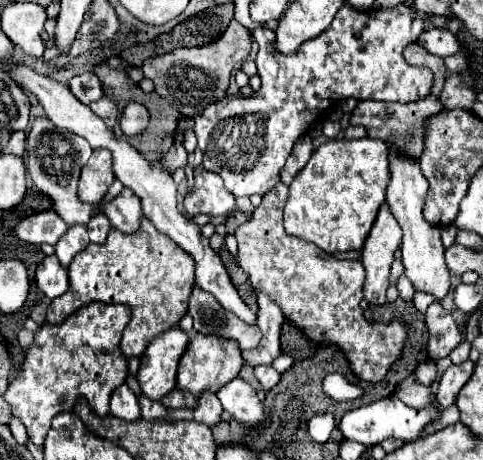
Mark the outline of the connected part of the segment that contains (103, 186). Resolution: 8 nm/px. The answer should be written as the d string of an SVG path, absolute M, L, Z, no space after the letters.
M93 150L93 156L81 170L79 200L87 204L99 204L113 180L111 154L107 150Z

